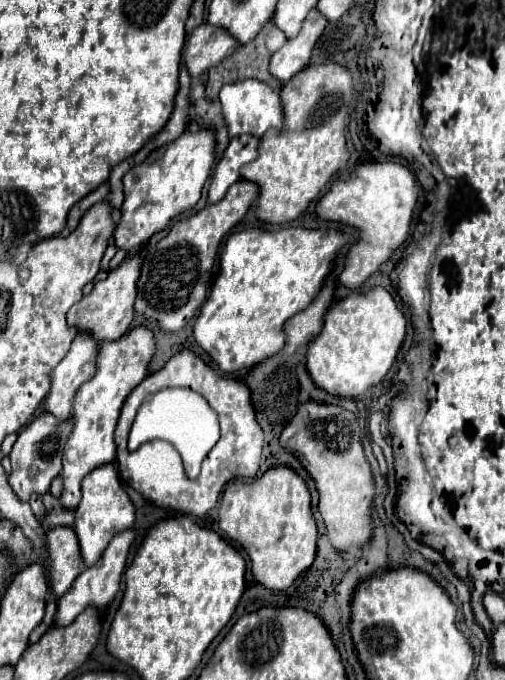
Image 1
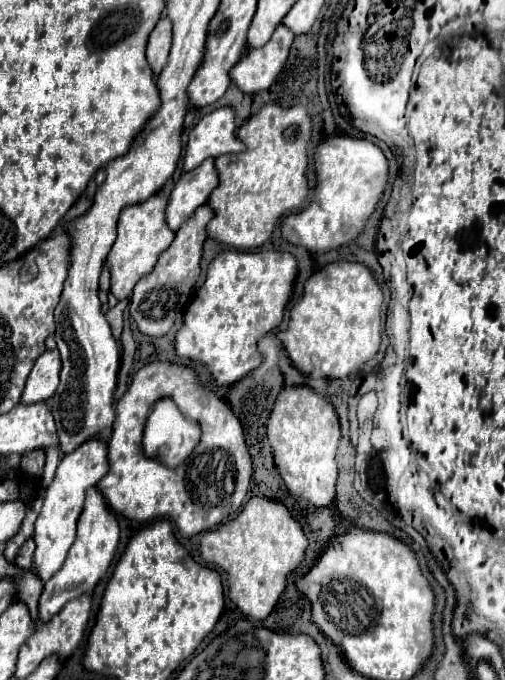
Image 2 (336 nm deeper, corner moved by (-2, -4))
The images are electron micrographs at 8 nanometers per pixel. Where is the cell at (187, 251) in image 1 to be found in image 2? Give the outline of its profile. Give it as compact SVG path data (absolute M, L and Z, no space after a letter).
M201 205L193 217L181 225L181 229L175 233L175 241L165 249L157 265L153 267L153 273L141 277L141 281L135 285L131 301L129 301L129 313L135 319L139 331L147 337L163 337L169 333L169 329L175 325L175 319L179 313L183 313L189 305L193 287L199 279L201 267L201 253L203 253L203 243L207 239L207 225L215 217L209 205Z

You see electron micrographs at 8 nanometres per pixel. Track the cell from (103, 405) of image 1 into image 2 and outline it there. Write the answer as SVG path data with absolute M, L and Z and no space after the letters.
M97 437L85 441L73 453L65 455L59 461L57 473L55 473L51 485L47 487L43 509L35 521L37 549L35 549L33 563L35 563L37 575L41 577L43 583L63 565L63 561L75 541L75 525L77 525L77 517L81 515L81 509L85 503L85 493L87 493L87 489L95 487L109 473L109 467L111 467L111 461L107 455L107 445Z

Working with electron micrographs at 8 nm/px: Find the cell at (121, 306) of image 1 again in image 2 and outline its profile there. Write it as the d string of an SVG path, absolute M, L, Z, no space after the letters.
M57 349L45 351L37 361L29 375L27 387L23 391L21 401L23 403L37 403L49 399L59 385L59 373L61 373L61 355Z

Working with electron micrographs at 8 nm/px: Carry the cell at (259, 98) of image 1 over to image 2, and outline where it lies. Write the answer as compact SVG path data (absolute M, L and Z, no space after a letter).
M219 107L213 113L205 115L189 135L187 151L185 151L185 171L195 169L209 157L219 157L225 153L241 153L245 151L245 143L237 137L235 109Z

